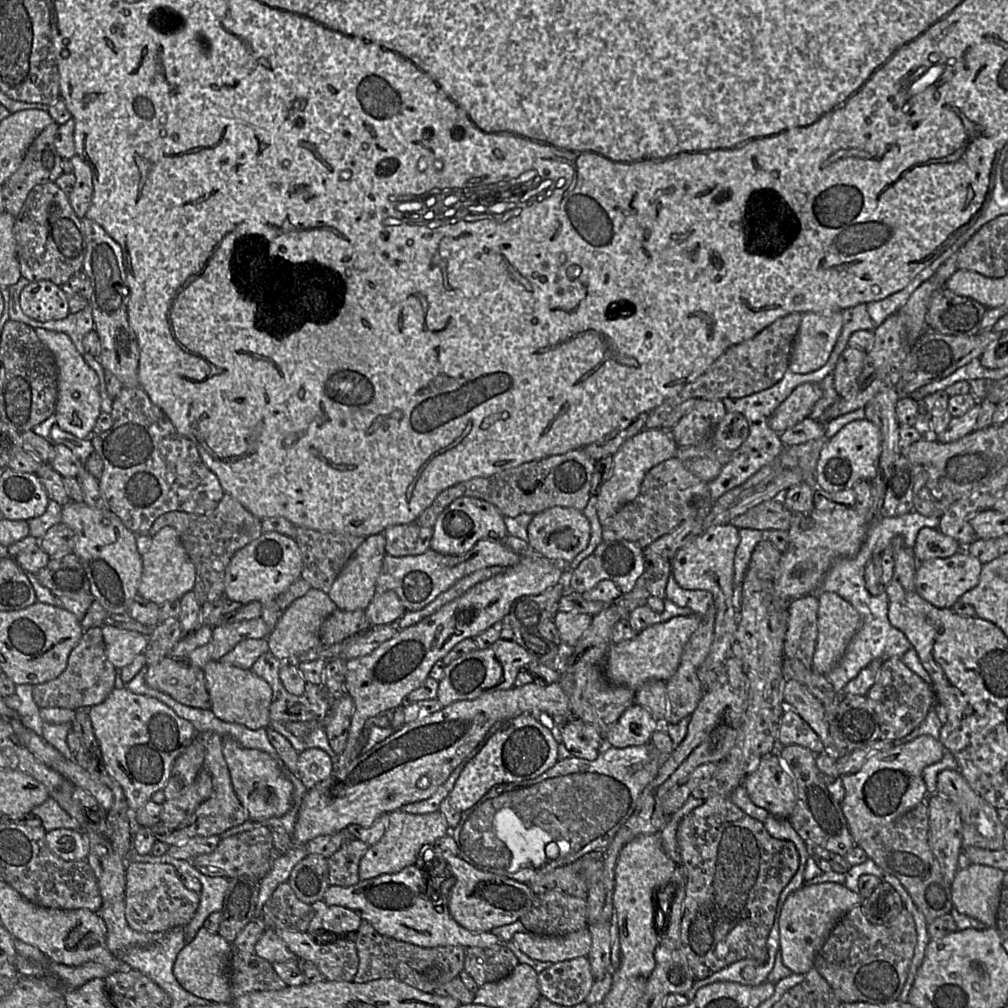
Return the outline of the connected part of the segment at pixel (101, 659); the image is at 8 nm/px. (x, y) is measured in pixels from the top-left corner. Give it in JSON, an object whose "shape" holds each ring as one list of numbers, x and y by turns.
{"shape":[[89,628,70,652,65,670,55,679,33,686,33,700,39,708,60,707,76,710,83,706,94,706,105,700,115,687,125,687,120,683,118,669,106,655,102,629]]}

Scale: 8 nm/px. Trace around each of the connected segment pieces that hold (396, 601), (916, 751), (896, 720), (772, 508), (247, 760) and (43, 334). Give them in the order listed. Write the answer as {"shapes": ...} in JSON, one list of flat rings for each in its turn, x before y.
{"shapes":[[[392,590,375,593,365,609,371,626,395,624,406,612,398,595]],[[921,735,911,742,878,752,870,757,858,772,841,776,845,789,841,807,854,845,859,844,863,834,870,828,884,826,913,809,919,803,926,801,929,795,922,772,927,766,940,761,945,752,946,750,939,739,930,735]],[[899,657,883,661,877,679,866,696,879,720,880,740,897,740,907,736,937,703,932,686,910,670]],[[772,498,750,508,729,523,739,529,788,530,792,516,793,513,785,507,781,498]],[[221,736,221,741,233,789,241,804,247,809,249,820,260,823,284,815,292,806,293,784,277,760,264,751,245,748,231,737]],[[35,329,37,337,53,353,58,371,58,393,54,415,56,424,63,431,80,439,91,437,93,427,101,413,99,377,77,351,70,337,61,332]]]}

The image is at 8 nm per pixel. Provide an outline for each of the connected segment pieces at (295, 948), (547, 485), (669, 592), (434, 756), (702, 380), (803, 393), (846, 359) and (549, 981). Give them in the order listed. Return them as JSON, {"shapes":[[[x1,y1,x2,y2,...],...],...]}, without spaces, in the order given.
{"shapes":[[[275,930,287,947,296,955,298,961,310,961,316,965,325,980,351,982,358,970,359,958,355,942,340,939,328,944,314,941,309,932,289,932]],[[578,448,564,454,525,462,487,477,475,477,443,490,414,523,422,527,433,527,441,512,462,496,485,500,507,517,537,514,557,506,583,511,591,497,591,480,595,465,596,460,588,456,583,448]],[[672,573,667,581,665,594,667,599,679,607,688,607,701,617,714,605,711,592,701,589,684,589,675,581]],[[560,682,530,683,484,693,405,724,345,769,306,791,294,827,293,845,305,845,317,836,334,834,350,825,370,827,385,813,430,798,496,722,524,713,546,713,553,719,564,719,570,713,570,704]],[[793,312,787,314,774,321,756,336,729,347,701,376,686,384,676,394,650,411,645,423,646,429,663,427,670,413,689,398,708,400,741,398,775,385,782,379,788,369,792,346,801,319,801,313]],[[818,383,800,384,771,414,768,420,770,428,782,433,802,421,808,417,821,396,822,389]],[[846,347,838,358,833,371,834,386,839,397,847,396,864,367,867,352,854,347]],[[586,956,553,963,538,973,541,996,561,1006,585,1001,595,980]]]}

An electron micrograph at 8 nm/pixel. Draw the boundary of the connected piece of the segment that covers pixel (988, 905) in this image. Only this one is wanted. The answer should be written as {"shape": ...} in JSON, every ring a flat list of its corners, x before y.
{"shape":[[972,863,965,869,959,869,950,886,953,907,960,913,981,921,987,927,996,927,997,910,1005,873,998,868]]}

